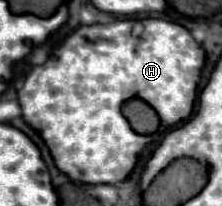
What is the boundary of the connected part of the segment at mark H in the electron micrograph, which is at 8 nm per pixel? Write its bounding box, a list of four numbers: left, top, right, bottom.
[19,19,205,185]

